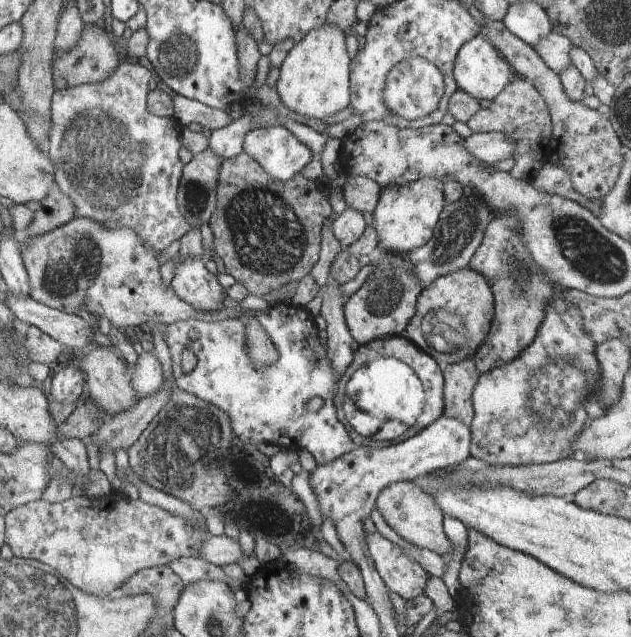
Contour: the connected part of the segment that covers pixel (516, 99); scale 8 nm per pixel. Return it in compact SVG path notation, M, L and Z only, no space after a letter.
M521 76L512 82L494 99L491 106L476 113L467 123L473 132L490 132L499 130L511 134L516 139L518 149L515 155L515 165L510 173L519 180L532 182L536 173L542 167L543 159L537 158L537 165L533 165L533 157L541 155L541 147L550 141L551 125L547 117L545 103L541 94L533 87L533 82Z

